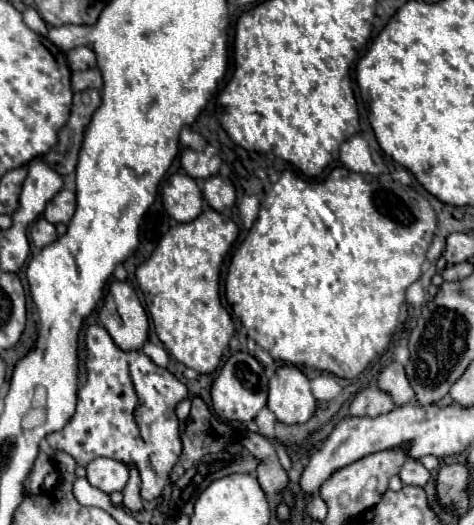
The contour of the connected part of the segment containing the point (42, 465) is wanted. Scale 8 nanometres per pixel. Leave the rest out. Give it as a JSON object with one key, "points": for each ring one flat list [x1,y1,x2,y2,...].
{"points":[[40,449,38,457,36,457,36,461,34,461,32,473,30,473,30,493,38,493,38,491,40,491,42,481,44,481,46,473,48,473,52,467,54,467,54,463,52,463,50,455,48,455,44,449]]}

